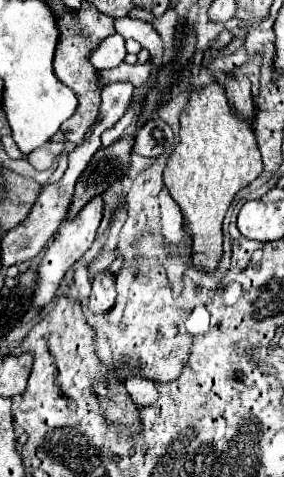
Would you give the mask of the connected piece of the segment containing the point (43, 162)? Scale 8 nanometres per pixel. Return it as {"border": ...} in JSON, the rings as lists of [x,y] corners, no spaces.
{"border":[[[48,141],[38,149],[34,150],[34,153],[28,155],[28,161],[38,169],[38,171],[44,171],[44,169],[50,169],[54,160],[62,154],[65,148],[65,142],[52,142]]]}

